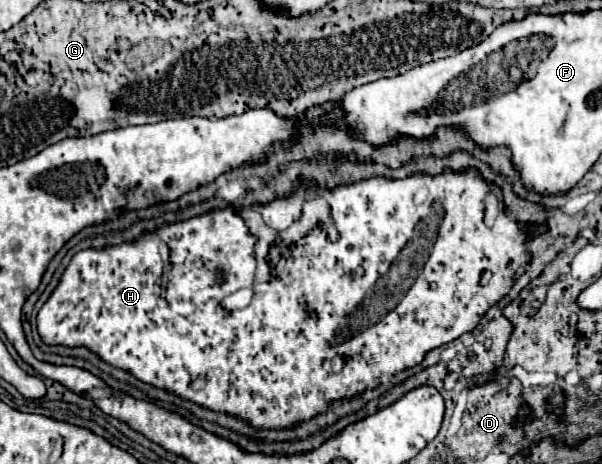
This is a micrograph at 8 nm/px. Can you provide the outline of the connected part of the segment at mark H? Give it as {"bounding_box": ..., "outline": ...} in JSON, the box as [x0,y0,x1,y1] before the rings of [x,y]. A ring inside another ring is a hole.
{"bounding_box":[38,171,532,429],"outline":[[[446,171],[444,175],[438,177],[408,177],[404,181],[390,181],[390,179],[368,179],[358,185],[348,185],[348,187],[338,187],[334,191],[328,191],[326,201],[332,207],[332,215],[338,223],[338,233],[340,239],[338,243],[330,243],[328,235],[324,233],[322,227],[314,227],[306,233],[302,241],[298,241],[294,247],[286,251],[278,251],[276,247],[270,247],[268,263],[272,267],[272,277],[268,283],[254,283],[254,271],[256,271],[256,257],[254,257],[254,237],[248,233],[248,227],[242,223],[238,211],[222,209],[222,211],[212,211],[202,217],[194,217],[184,223],[174,223],[158,229],[156,233],[144,233],[140,239],[134,243],[124,243],[116,247],[108,247],[102,251],[80,251],[72,257],[68,269],[62,275],[60,285],[52,293],[52,297],[44,303],[44,307],[38,313],[38,333],[44,343],[48,345],[84,345],[98,353],[104,361],[130,371],[134,377],[140,381],[146,381],[156,387],[164,387],[174,391],[176,395],[190,399],[206,409],[214,411],[226,411],[242,417],[254,427],[266,427],[266,429],[282,429],[282,427],[292,427],[298,421],[310,419],[316,413],[322,413],[328,409],[328,405],[336,399],[342,397],[354,397],[362,391],[366,391],[372,385],[378,385],[382,377],[392,377],[398,371],[404,371],[416,363],[422,361],[422,357],[444,343],[450,343],[458,339],[462,333],[472,331],[478,323],[478,317],[496,301],[506,295],[514,283],[514,275],[530,261],[528,251],[532,245],[532,237],[528,237],[526,227],[520,223],[512,223],[508,219],[508,213],[504,211],[504,203],[500,199],[500,191],[488,183],[484,183],[476,171],[466,171],[466,173],[452,173]],[[158,241],[166,241],[170,247],[170,281],[166,285],[166,293],[160,293],[160,273],[162,273],[162,263],[160,263],[160,253],[158,253]],[[482,271],[492,271],[492,281],[486,287],[478,285],[480,273]],[[252,287],[254,289],[254,299],[246,309],[238,311],[226,311],[218,303],[222,297],[244,289]],[[346,329],[346,337],[338,341],[338,333]],[[334,355],[340,355],[346,359],[340,371],[334,371]],[[196,377],[204,377],[206,385],[202,389],[192,389],[190,383]]]}

